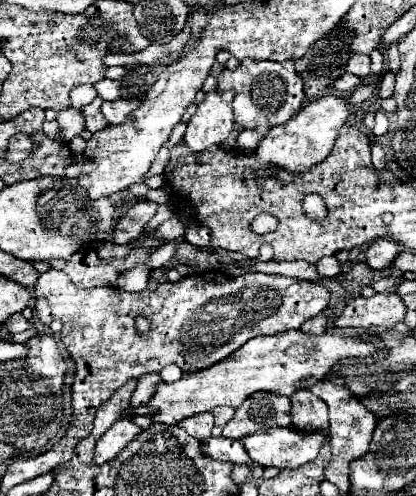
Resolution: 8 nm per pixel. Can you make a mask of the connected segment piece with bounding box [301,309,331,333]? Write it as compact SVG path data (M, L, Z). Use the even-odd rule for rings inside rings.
M325 309L321 315L305 321L305 323L301 325L301 329L303 329L305 333L325 333L325 327L327 327L327 315L325 315L325 313L329 315L331 309Z

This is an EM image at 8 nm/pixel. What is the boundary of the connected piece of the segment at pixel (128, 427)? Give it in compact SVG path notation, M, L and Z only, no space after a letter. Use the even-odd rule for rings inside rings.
M121 419L117 421L99 441L97 441L97 447L95 447L95 463L97 465L103 465L105 461L111 461L113 457L117 457L129 441L133 441L143 429L129 421L129 419Z

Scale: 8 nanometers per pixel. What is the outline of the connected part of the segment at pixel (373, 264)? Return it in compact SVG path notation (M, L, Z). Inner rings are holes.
M377 239L369 245L367 253L365 253L365 263L371 269L385 269L391 265L391 261L397 257L399 253L399 245L389 241L389 239Z

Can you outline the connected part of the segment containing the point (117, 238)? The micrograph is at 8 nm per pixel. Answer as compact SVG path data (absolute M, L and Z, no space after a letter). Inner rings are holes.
M145 199L131 205L119 219L115 233L113 233L113 241L119 245L127 245L127 243L135 241L143 233L143 227L149 223L149 219L155 215L155 211L157 211L157 203L151 203Z

